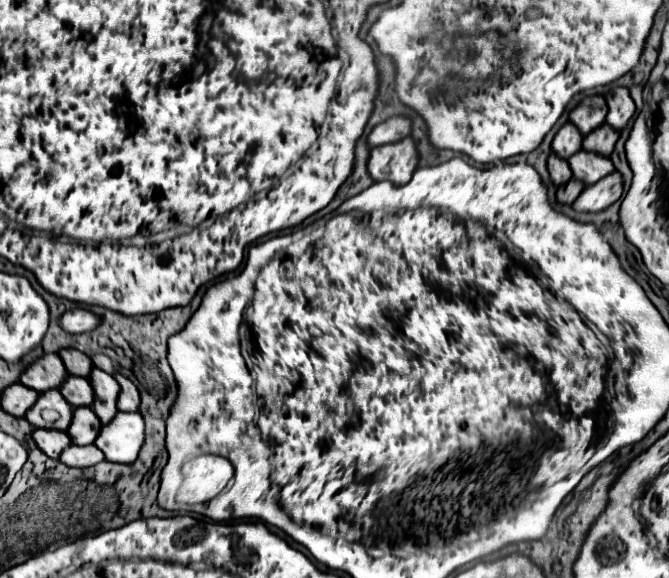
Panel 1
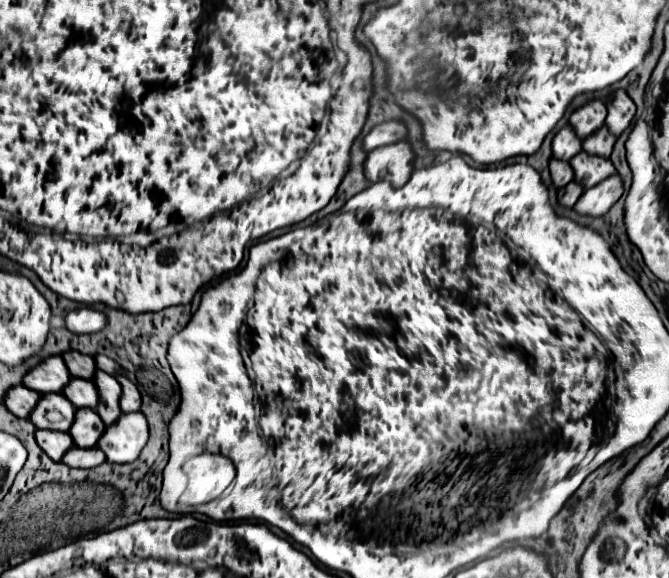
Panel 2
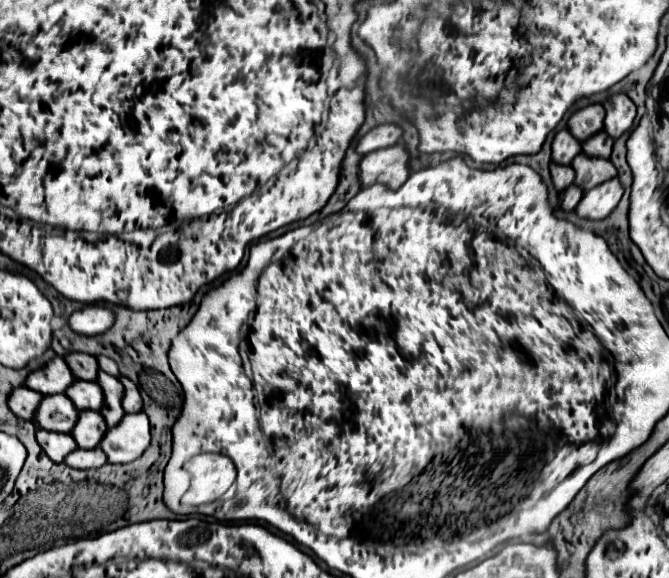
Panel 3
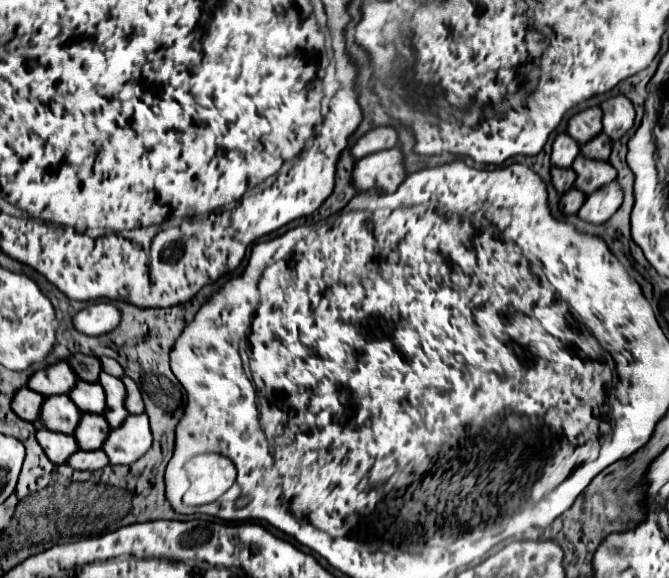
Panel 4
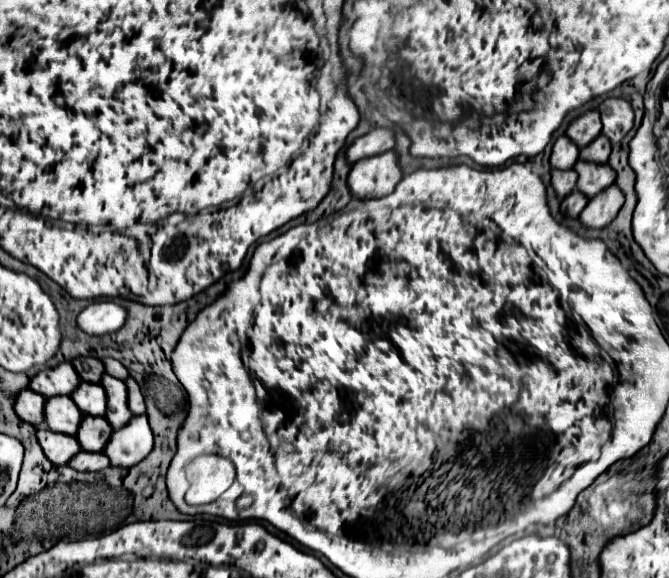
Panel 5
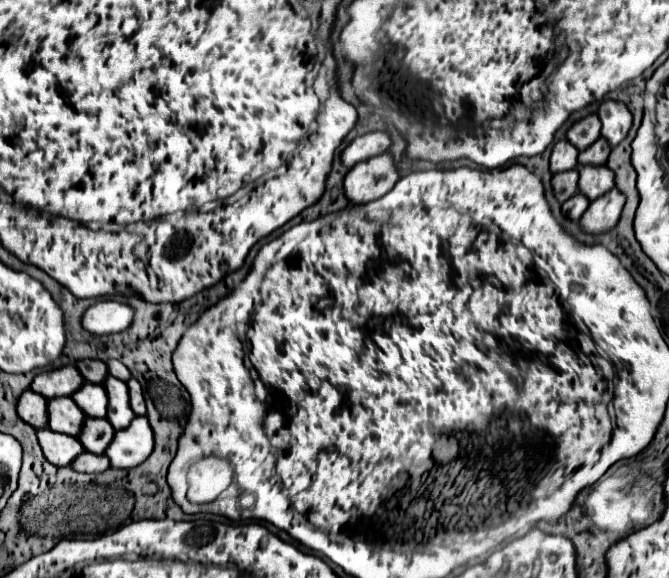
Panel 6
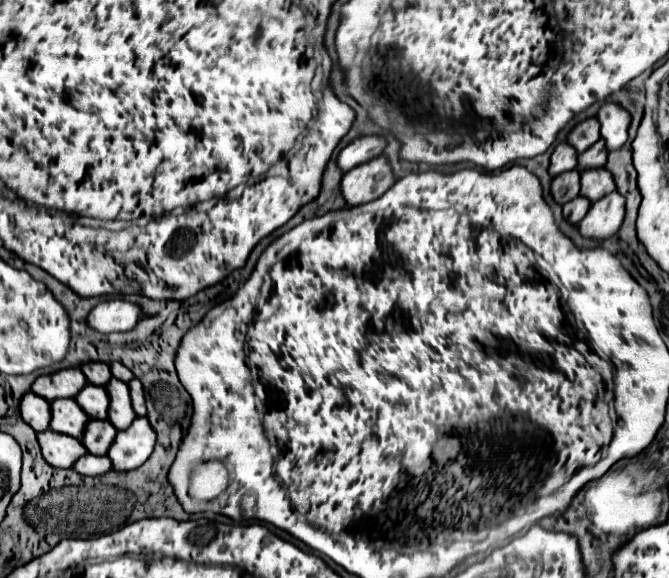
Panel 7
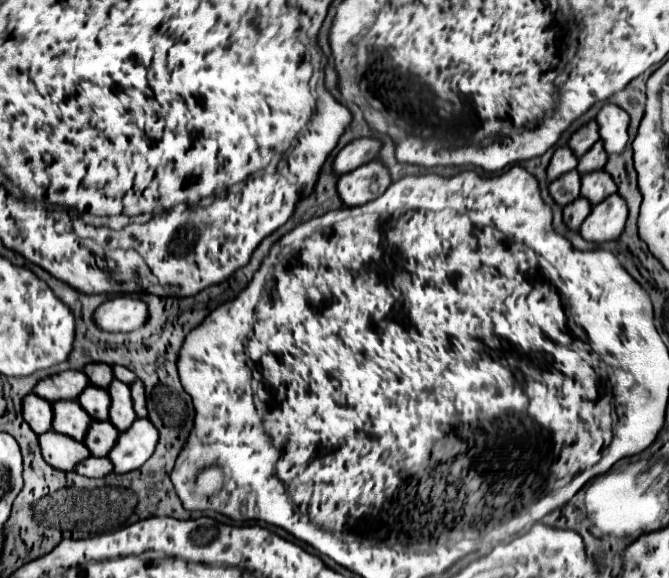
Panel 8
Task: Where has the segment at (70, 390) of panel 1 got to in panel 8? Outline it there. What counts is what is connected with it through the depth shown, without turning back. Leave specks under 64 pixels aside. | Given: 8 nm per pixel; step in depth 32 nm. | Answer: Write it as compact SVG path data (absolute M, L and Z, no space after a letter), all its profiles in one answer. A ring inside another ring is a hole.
M88 386L84 390L84 394L80 396L78 404L92 416L92 420L108 420L108 412L110 412L110 396L106 390L96 388L96 386Z

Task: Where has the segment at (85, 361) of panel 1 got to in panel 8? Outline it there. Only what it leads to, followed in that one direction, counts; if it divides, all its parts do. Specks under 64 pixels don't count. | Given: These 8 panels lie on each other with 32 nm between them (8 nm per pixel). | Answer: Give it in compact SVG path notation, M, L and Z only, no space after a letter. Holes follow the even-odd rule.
M88 364L84 368L84 374L88 374L90 382L98 388L108 388L108 384L114 380L114 374L112 374L112 366L108 364Z

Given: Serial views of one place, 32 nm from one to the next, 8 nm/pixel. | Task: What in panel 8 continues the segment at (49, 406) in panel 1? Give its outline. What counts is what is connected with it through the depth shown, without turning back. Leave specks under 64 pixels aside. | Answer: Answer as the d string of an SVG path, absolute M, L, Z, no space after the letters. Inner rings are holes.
M60 400L60 404L54 404L54 422L52 430L66 434L78 442L84 442L88 428L92 424L92 418L86 414L86 410L76 400Z

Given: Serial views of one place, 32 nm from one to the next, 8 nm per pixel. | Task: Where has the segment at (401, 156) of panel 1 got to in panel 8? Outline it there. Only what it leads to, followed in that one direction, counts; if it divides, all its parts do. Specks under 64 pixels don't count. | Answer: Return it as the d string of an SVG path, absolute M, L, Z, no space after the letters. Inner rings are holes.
M372 160L370 164L364 164L340 176L336 190L344 206L362 206L380 196L388 186L390 186L388 170L380 162Z

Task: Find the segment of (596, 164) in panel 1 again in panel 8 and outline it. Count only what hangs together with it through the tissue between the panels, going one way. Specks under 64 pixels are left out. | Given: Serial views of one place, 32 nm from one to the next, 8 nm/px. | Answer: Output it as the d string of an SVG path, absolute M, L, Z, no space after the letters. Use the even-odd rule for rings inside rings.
M590 172L588 176L582 176L582 196L590 200L592 206L600 204L600 200L606 200L610 194L616 192L614 180L608 176L608 172Z

